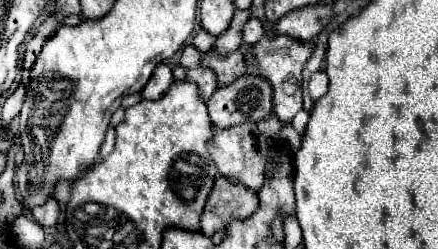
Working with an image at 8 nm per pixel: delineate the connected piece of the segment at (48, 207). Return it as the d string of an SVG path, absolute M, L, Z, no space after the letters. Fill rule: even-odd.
M48 199L48 203L46 203L46 205L36 207L36 209L32 209L30 213L32 213L34 221L36 221L36 223L40 223L42 227L52 227L52 225L56 225L58 211L60 211L60 209L58 209L58 203L56 203L54 199Z

